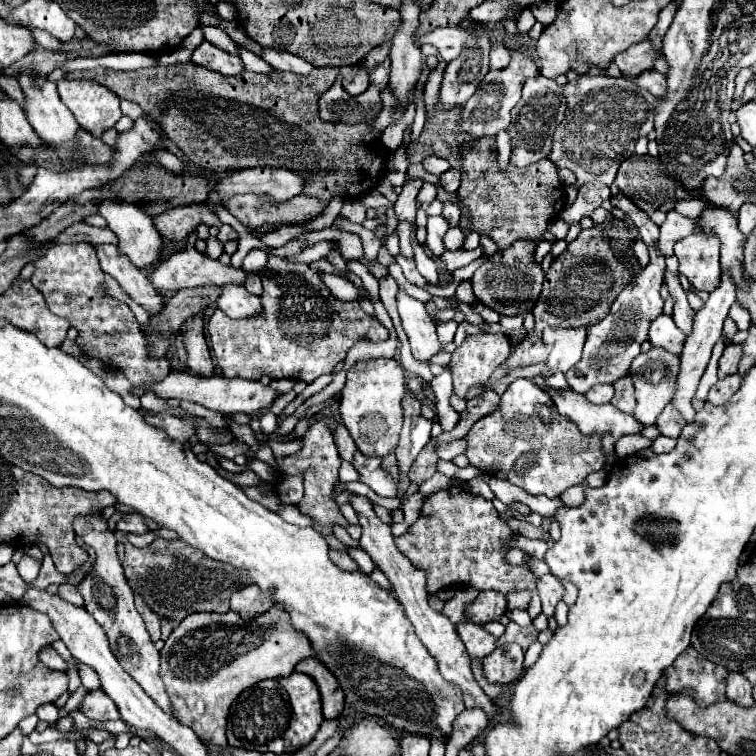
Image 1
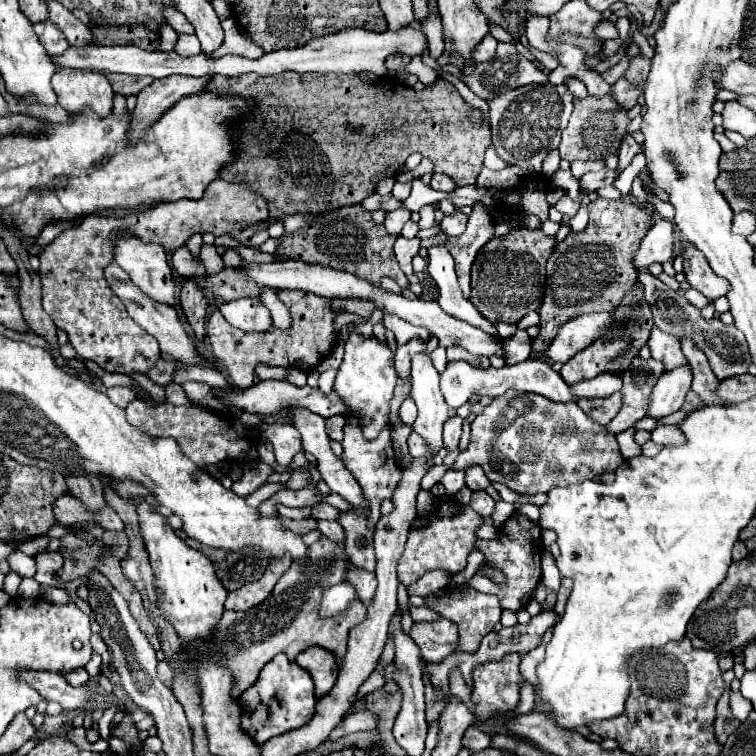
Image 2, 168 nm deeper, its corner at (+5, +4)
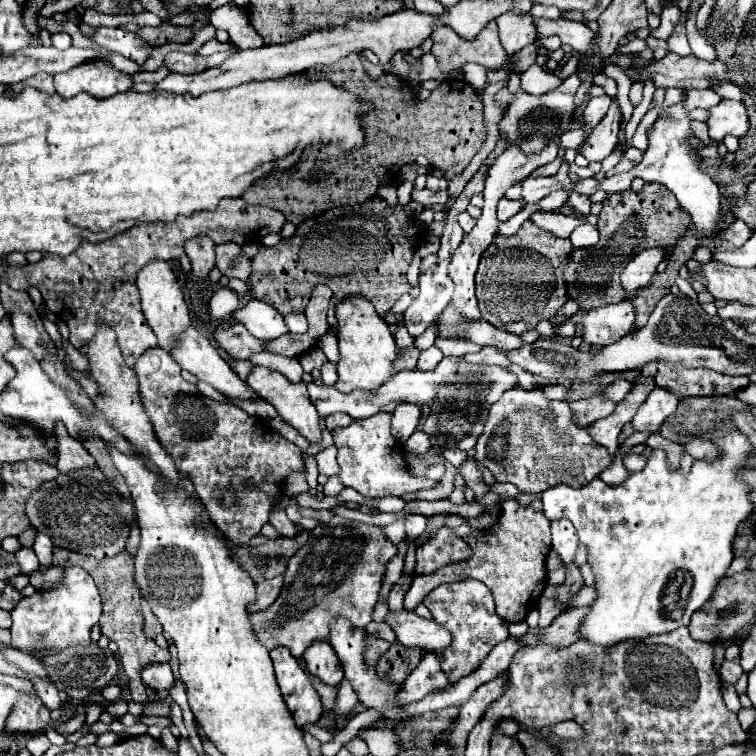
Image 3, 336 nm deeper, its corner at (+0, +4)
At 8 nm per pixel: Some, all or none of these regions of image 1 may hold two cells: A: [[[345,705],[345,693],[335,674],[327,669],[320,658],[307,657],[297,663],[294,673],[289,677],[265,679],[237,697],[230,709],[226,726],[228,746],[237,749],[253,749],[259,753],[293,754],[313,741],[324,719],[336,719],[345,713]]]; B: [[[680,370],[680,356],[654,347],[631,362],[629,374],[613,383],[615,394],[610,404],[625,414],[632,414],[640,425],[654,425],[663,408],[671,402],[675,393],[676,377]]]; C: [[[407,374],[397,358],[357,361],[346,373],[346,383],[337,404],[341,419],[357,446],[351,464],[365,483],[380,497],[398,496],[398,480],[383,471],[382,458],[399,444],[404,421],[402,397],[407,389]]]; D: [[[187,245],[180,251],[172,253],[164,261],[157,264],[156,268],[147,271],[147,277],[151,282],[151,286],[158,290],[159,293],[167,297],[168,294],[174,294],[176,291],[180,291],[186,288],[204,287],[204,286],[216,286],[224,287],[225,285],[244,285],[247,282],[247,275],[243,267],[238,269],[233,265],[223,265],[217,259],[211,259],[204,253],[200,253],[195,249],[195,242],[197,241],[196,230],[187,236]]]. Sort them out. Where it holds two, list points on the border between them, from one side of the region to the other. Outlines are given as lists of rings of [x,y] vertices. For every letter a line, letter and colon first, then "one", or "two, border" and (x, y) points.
A: two, border (294, 671), (305, 672), (314, 681), (320, 696), (321, 711), (324, 718)
B: two, border (628, 375), (631, 379), (635, 398), (632, 414)
C: two, border (357, 450), (369, 456), (382, 457)
D: one

